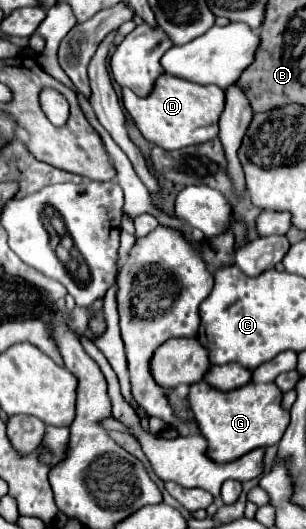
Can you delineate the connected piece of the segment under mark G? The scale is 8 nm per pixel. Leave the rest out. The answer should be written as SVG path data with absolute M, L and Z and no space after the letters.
M200 380L190 386L188 404L200 426L200 434L208 440L208 456L216 462L230 462L254 448L278 444L288 426L288 410L282 408L282 392L274 382L250 382L224 392Z

